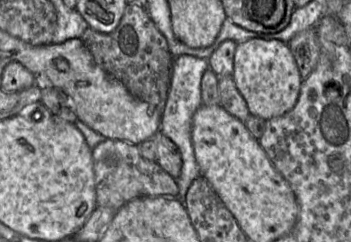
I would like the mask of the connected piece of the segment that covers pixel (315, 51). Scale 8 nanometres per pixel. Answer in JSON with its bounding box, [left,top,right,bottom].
[288,27,321,81]

